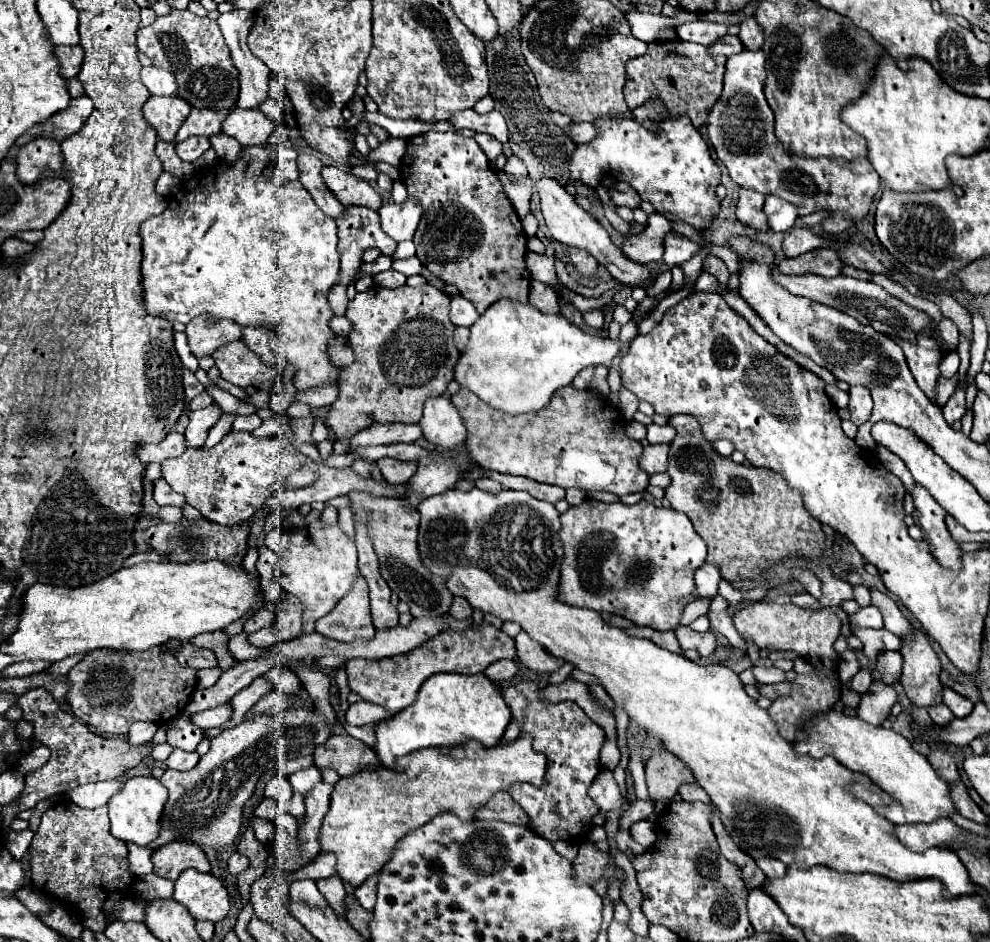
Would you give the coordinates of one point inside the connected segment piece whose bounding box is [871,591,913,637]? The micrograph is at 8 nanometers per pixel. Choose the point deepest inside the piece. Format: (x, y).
(895, 621)

